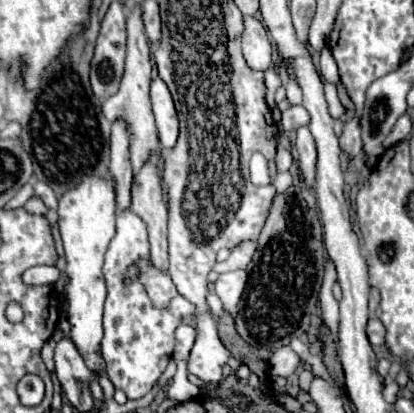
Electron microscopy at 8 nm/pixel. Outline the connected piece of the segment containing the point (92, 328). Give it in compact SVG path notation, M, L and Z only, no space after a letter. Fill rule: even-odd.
M83 177L83 181L67 191L59 199L59 231L65 247L65 275L69 277L65 285L67 319L71 323L69 339L81 353L87 369L93 377L105 373L105 361L101 357L101 337L103 337L103 303L105 303L105 277L103 277L103 255L115 233L115 191L113 183L99 177Z

